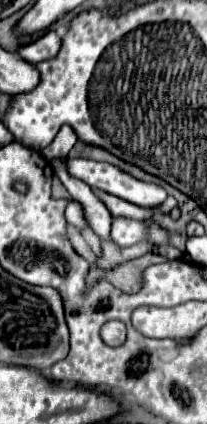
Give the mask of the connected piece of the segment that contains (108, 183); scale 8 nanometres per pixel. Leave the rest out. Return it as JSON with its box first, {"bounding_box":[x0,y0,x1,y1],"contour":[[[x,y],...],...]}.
{"bounding_box":[66,159,166,209],"contour":[[[66,159],[66,169],[72,177],[88,183],[94,191],[116,195],[128,203],[144,209],[160,207],[166,201],[166,191],[154,183],[144,183],[132,175],[120,171],[110,163],[98,163],[90,159]]]}

